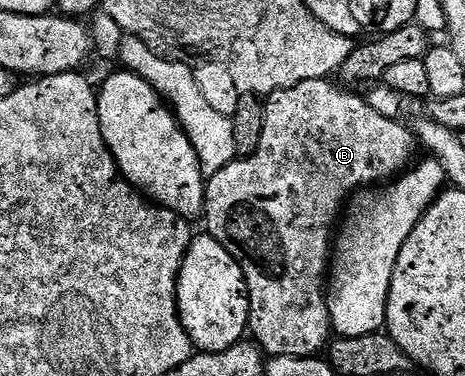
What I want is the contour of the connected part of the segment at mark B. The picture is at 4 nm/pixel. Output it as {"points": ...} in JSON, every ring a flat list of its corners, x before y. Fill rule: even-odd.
{"points":[[329,79,303,81,294,87,269,94,264,100,265,120,261,123,261,140,258,141,253,155,247,156,246,159,244,157,234,159,226,167,219,169,219,173,208,176,205,184,203,220,205,219,206,225,209,226,206,227,208,234,212,235,215,241,219,241,219,245,223,245,223,249,227,249,227,253,231,253,231,257,235,257,235,261,243,269,243,277,247,281,249,290,247,331,252,342,256,343,269,357,282,355,296,359,312,359,320,356,328,348,331,342,331,324,327,302,327,272,331,267,331,232,338,226,339,216,350,196,362,189,384,184,398,173,404,172,410,166,409,158,413,155,413,147,415,148,415,136,408,126,404,127,404,122,383,117,383,113,375,113,375,109,371,109,368,98,361,96,360,99,359,96,349,92,352,90,342,89,336,82,334,83]]}

